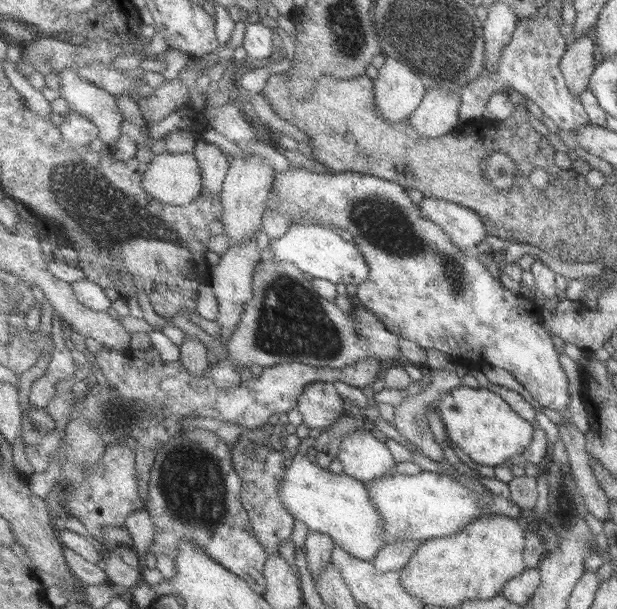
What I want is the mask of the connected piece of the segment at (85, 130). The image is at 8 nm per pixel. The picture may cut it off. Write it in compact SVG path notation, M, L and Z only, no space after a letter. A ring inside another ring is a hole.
M73 111L63 118L60 128L63 140L78 150L83 146L90 146L99 137L99 129L93 121Z

